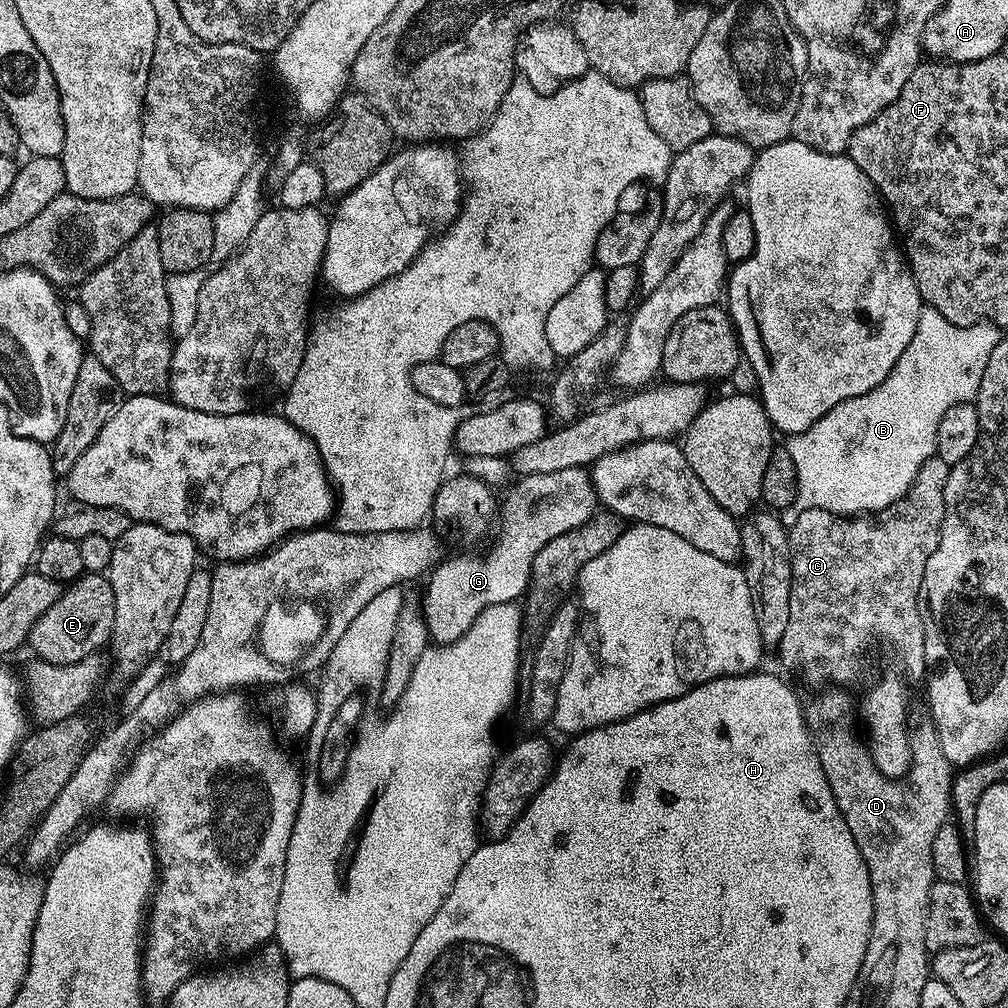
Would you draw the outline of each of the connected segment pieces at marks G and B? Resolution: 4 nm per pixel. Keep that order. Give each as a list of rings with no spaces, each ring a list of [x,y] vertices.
[[[584,466],[517,479],[508,493],[508,501],[505,504],[503,501],[499,517],[500,537],[493,542],[492,549],[485,556],[447,557],[429,575],[430,582],[420,609],[428,635],[437,645],[456,641],[476,621],[478,614],[490,606],[519,601],[532,582],[532,567],[538,550],[558,538],[558,534],[582,526],[598,511],[592,474]]]
[[[921,307],[918,330],[914,330],[910,346],[906,346],[892,373],[877,388],[834,406],[834,410],[805,432],[793,432],[787,437],[786,447],[796,467],[795,511],[817,508],[854,517],[879,514],[891,504],[897,504],[910,490],[914,478],[918,478],[918,470],[936,455],[938,422],[942,422],[942,414],[955,404],[975,401],[982,386],[982,374],[986,374],[986,362],[990,362],[990,354],[994,354],[994,346],[998,346],[1001,338],[1001,329],[991,322],[963,328],[946,322],[938,310]]]

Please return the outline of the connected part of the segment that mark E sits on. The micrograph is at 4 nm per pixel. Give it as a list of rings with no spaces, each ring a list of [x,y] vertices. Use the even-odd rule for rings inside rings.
[[[89,572],[73,580],[61,591],[58,602],[34,622],[28,635],[27,647],[33,648],[35,655],[51,664],[78,662],[87,656],[97,655],[100,647],[112,638],[114,626],[114,590],[107,575]]]

